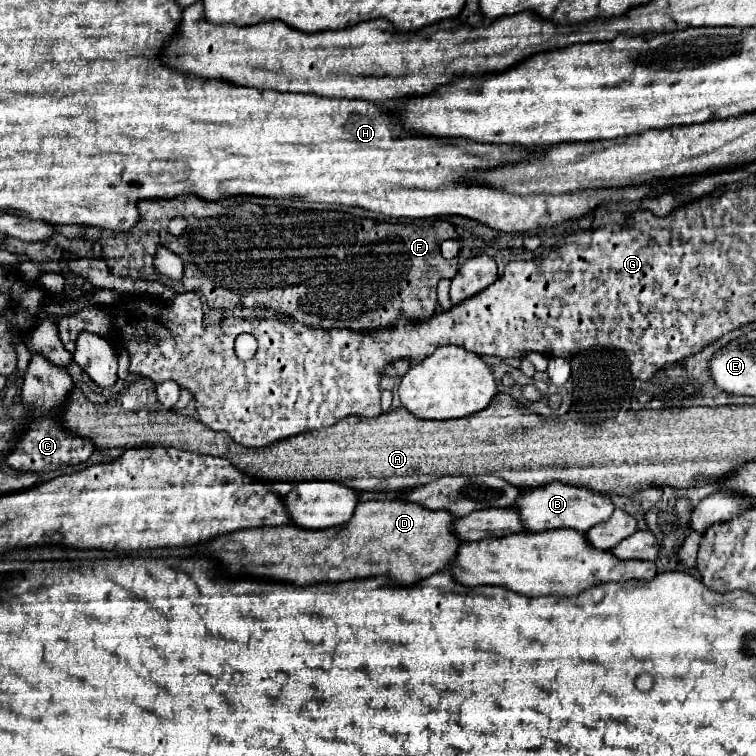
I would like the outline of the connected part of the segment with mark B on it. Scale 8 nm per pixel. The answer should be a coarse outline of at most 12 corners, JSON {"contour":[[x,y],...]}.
{"contour":[[562,482],[524,490],[528,532],[588,532],[614,512],[608,496]]}

